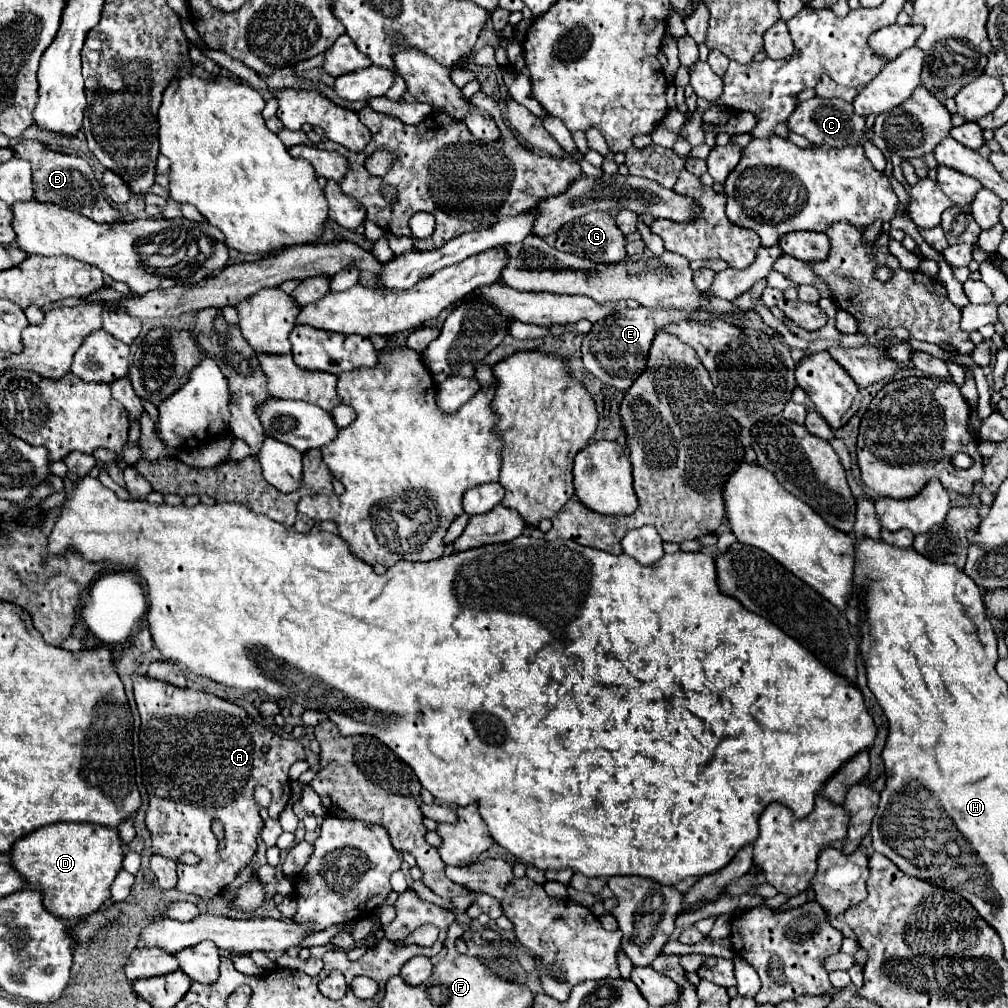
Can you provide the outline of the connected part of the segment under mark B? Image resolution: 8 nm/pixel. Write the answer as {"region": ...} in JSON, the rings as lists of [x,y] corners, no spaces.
{"region":[[[21,140],[13,148],[15,156],[27,158],[33,164],[33,192],[39,202],[55,202],[61,204],[69,210],[75,210],[95,222],[123,222],[121,220],[121,210],[117,210],[105,196],[103,188],[95,178],[95,172],[91,170],[89,162],[81,156],[75,154],[63,154],[63,152],[53,152],[45,148],[37,140]]]}

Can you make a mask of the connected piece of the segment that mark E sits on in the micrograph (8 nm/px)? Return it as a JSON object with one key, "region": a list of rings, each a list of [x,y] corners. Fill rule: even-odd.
{"region":[[[637,308],[637,310],[613,312],[611,316],[605,316],[603,320],[595,322],[591,332],[585,334],[583,348],[581,348],[583,366],[593,376],[597,376],[601,382],[625,392],[627,388],[631,388],[631,384],[641,374],[641,368],[637,364],[645,364],[645,368],[647,368],[647,352],[649,352],[651,340],[655,336],[655,330],[665,328],[671,322],[678,322],[684,319],[709,320],[707,314],[687,314],[686,312],[681,312],[681,310]],[[623,376],[625,376],[625,380],[623,380]]]}

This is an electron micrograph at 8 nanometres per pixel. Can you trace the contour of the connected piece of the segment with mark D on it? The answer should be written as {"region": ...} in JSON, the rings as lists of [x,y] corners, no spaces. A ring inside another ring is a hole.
{"region":[[[49,824],[15,842],[15,868],[43,892],[45,908],[63,920],[77,920],[97,912],[111,898],[109,886],[123,862],[121,838],[115,828],[95,824]]]}

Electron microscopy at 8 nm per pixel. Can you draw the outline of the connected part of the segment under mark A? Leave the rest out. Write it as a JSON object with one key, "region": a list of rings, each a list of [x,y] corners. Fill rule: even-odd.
{"region":[[[135,676],[133,678],[133,690],[135,690],[135,702],[137,702],[137,708],[139,708],[139,716],[141,716],[141,758],[143,758],[143,784],[147,788],[147,794],[149,794],[149,808],[145,812],[145,822],[147,822],[147,828],[151,832],[151,840],[153,840],[153,854],[161,854],[165,858],[171,858],[177,862],[177,890],[181,892],[189,892],[189,894],[197,894],[201,898],[211,898],[215,894],[219,894],[229,882],[233,882],[233,878],[251,862],[255,850],[257,850],[257,836],[261,834],[263,830],[263,818],[259,814],[261,806],[259,802],[255,800],[253,792],[257,786],[265,786],[271,790],[273,798],[271,798],[271,804],[267,808],[269,812],[269,818],[277,820],[277,816],[281,814],[281,810],[285,808],[285,804],[289,802],[289,796],[291,796],[291,780],[289,780],[289,766],[297,760],[305,760],[305,750],[299,742],[295,740],[287,740],[287,738],[281,738],[269,730],[265,730],[259,722],[255,722],[243,708],[227,702],[227,700],[221,700],[213,694],[205,694],[205,692],[197,692],[197,690],[187,690],[187,688],[177,688],[177,686],[171,686],[167,682],[161,682],[161,680],[153,680],[153,678],[147,678],[147,676]],[[185,852],[193,852],[195,856],[199,856],[199,864],[183,864],[179,862],[179,858],[185,854]]]}

